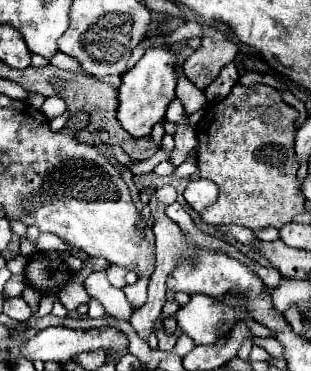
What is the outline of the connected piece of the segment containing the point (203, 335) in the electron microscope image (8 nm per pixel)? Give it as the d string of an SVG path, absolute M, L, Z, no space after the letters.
M204 294L190 296L190 302L174 314L182 332L196 344L214 344L218 340L216 328L222 322L236 322L246 316L250 316L246 310L218 304L214 298Z

